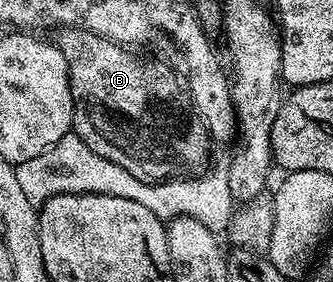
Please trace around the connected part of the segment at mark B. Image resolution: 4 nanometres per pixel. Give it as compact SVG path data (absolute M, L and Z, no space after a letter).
M64 28L59 34L58 45L62 56L66 56L76 105L72 130L87 146L94 148L98 156L114 160L118 168L126 168L130 176L138 176L143 182L170 182L174 178L196 176L207 167L204 165L208 162L208 129L194 116L182 93L181 79L169 67L168 71L160 62L143 62L132 55L135 53L131 49L89 30Z

